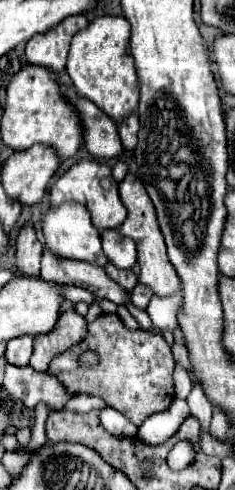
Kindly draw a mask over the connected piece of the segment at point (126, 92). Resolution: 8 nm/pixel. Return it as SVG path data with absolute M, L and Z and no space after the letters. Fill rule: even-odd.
M96 17L72 39L66 71L80 97L90 99L118 125L138 109L138 77L130 53L130 23L124 17Z

